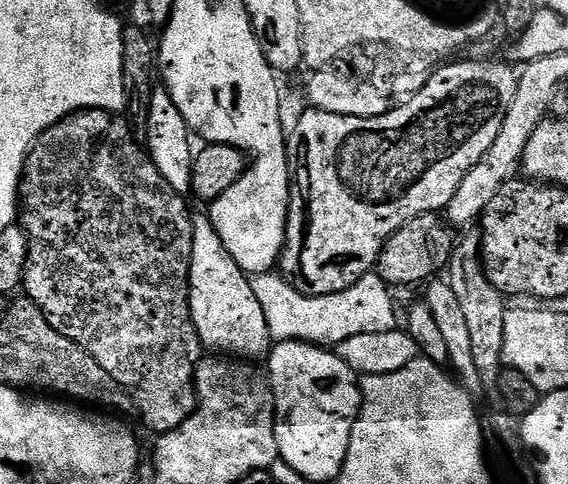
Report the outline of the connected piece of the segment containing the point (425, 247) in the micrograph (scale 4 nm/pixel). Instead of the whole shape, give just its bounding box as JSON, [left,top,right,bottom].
[376,213,455,289]

